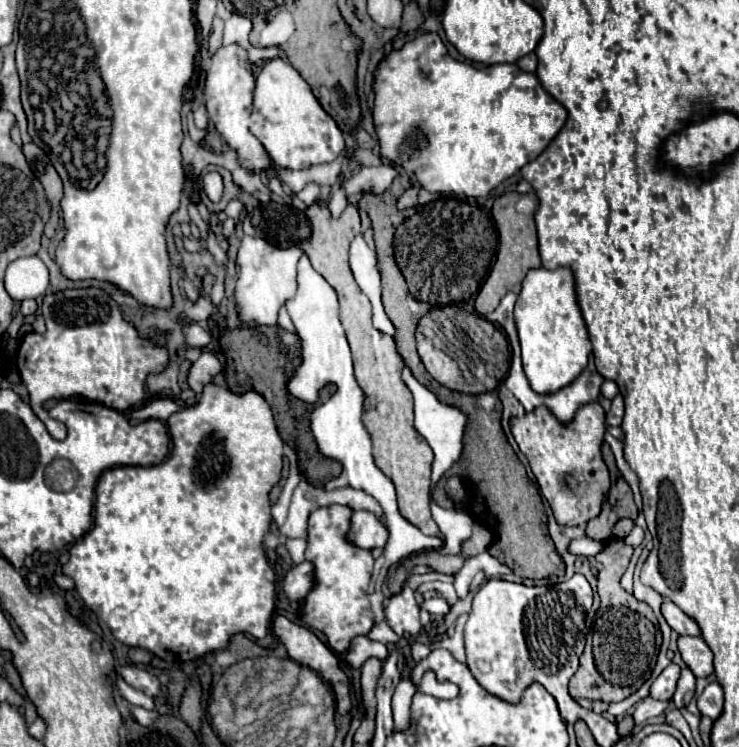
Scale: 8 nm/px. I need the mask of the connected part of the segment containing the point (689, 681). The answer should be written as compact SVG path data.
M683 666L683 668L681 668L681 676L679 676L679 680L677 680L677 690L675 690L675 694L673 694L675 706L677 706L677 708L687 706L689 700L693 698L693 692L695 692L695 676L693 676L693 672L691 672L687 666Z

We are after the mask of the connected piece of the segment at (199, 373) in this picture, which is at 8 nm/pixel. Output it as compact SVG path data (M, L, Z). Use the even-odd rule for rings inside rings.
M203 352L199 356L197 362L193 362L191 370L189 370L189 386L193 392L201 392L203 386L207 382L211 382L211 378L221 372L221 362L211 354L211 352Z

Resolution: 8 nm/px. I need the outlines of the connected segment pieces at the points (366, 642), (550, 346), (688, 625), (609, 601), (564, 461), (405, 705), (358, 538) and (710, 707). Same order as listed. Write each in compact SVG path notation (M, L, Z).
M355 636L351 640L349 650L345 652L345 660L351 668L359 668L371 656L375 656L379 660L385 660L387 658L387 648L385 648L385 644L373 642L367 636Z
M535 268L529 270L521 294L515 304L515 322L521 332L523 370L535 392L553 392L573 382L573 378L587 366L591 354L591 340L575 292L575 278L571 268Z
M669 598L663 600L661 604L661 612L667 620L667 624L677 632L677 634L691 634L691 636L699 636L699 626L683 612L679 610Z
M615 540L615 542L607 542L605 550L599 552L595 558L597 562L603 564L603 568L599 570L599 576L597 576L597 592L599 592L599 598L601 598L601 610L607 610L611 606L617 606L617 608L629 608L641 616L645 616L647 620L655 622L649 606L645 606L643 602L637 602L631 594L627 594L621 586L619 586L619 580L629 564L629 558L633 554L633 548Z
M583 404L567 424L561 424L545 406L539 406L525 416L513 416L509 426L521 452L527 456L535 480L551 504L557 522L579 526L595 518L601 510L603 496L611 486L609 470L601 458L605 434L605 412L601 404Z
M401 678L393 694L393 718L395 718L397 730L403 730L409 724L409 706L415 692L417 692L415 684L409 678Z
M361 510L351 516L351 530L349 540L365 550L373 548L385 548L389 538L389 528L383 520L379 520L373 512Z
M711 682L709 686L705 686L701 696L697 698L697 708L703 716L709 716L711 720L719 718L719 714L723 710L723 694L721 694L721 686L717 682Z

